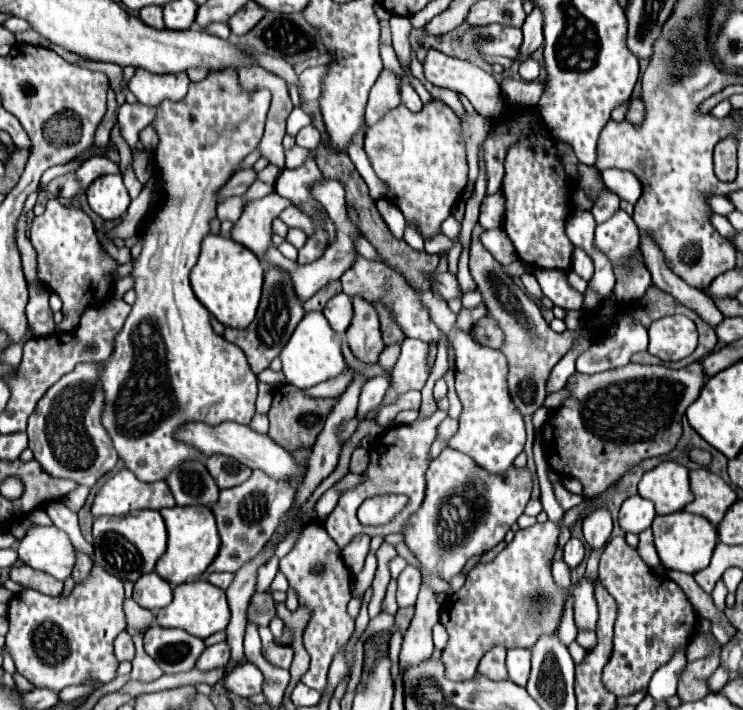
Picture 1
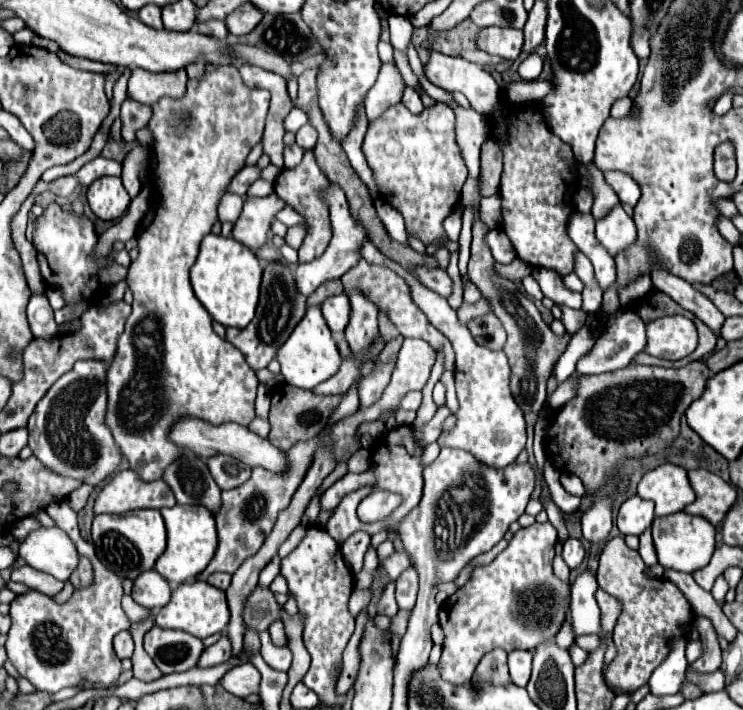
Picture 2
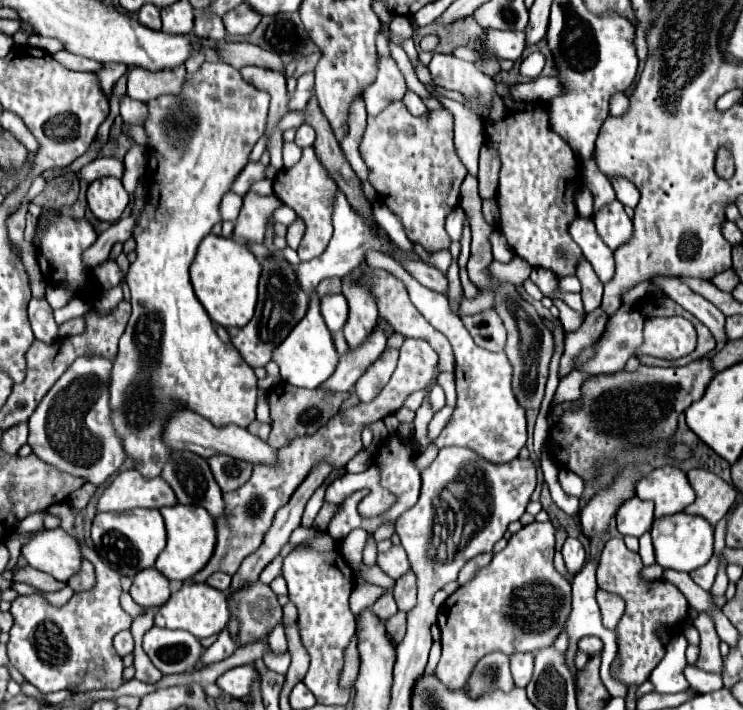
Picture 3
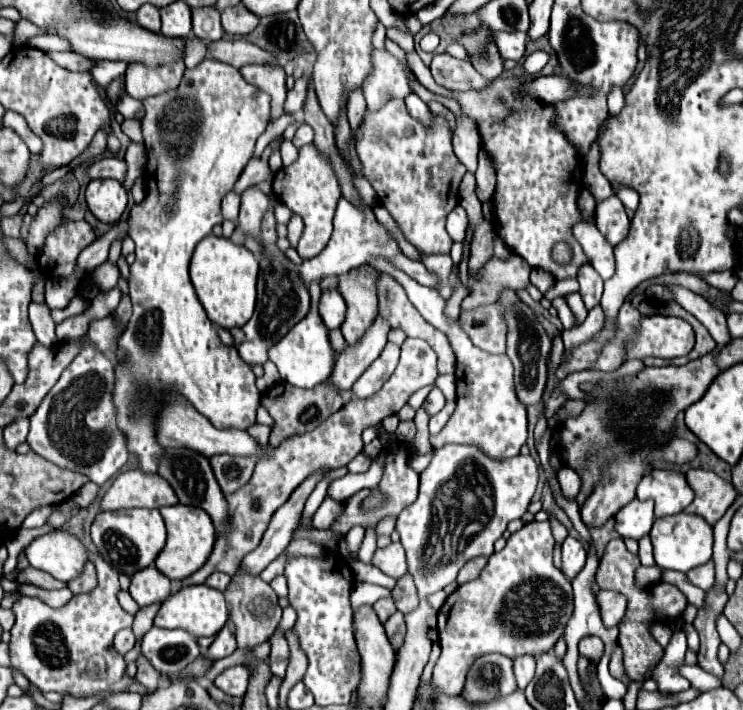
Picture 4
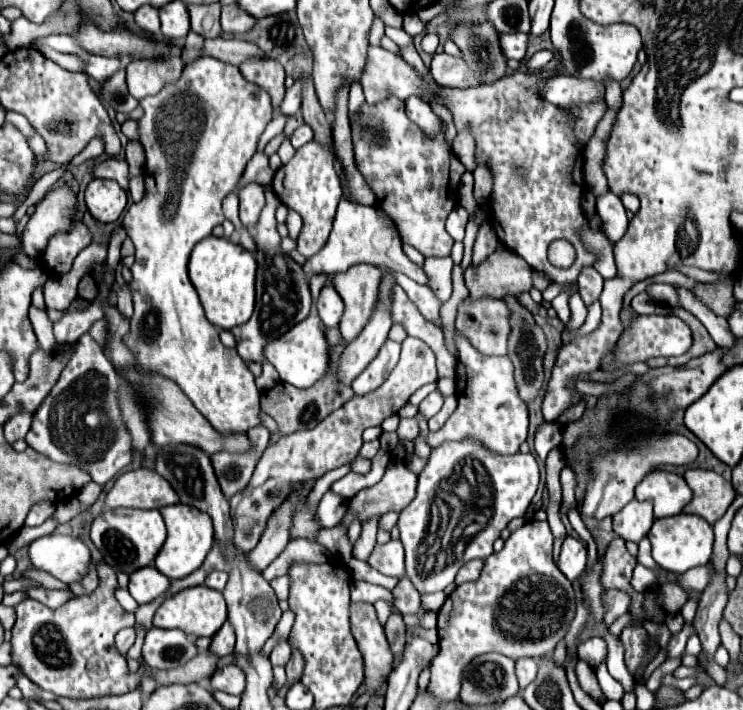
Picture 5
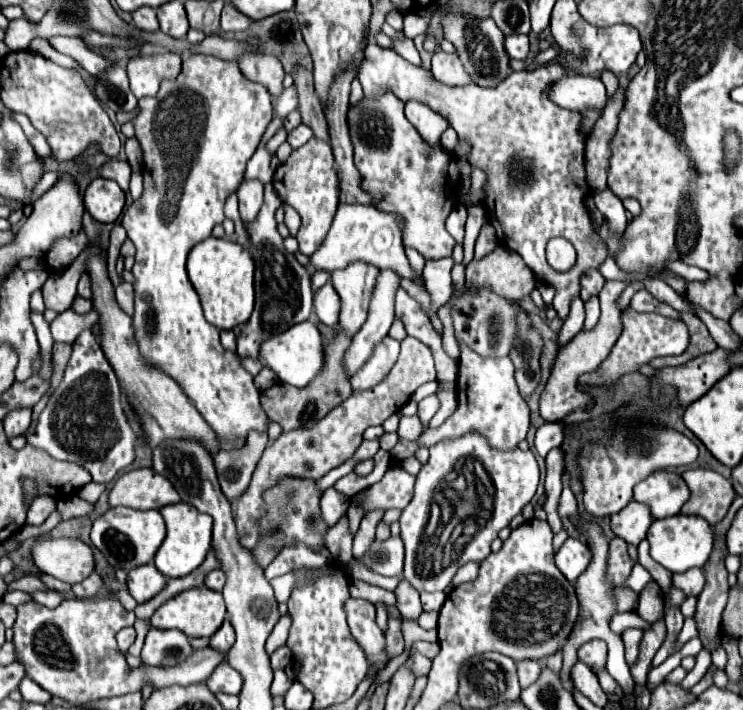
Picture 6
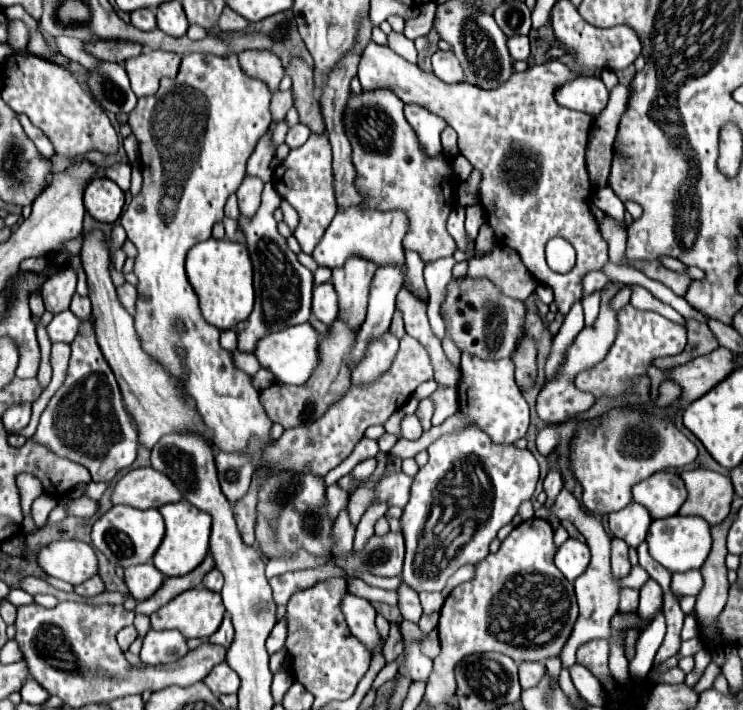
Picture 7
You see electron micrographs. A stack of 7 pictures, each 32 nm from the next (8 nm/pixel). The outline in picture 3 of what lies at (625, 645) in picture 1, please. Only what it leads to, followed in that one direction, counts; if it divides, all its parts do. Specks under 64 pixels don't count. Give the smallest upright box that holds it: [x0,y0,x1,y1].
[598,538,688,688]

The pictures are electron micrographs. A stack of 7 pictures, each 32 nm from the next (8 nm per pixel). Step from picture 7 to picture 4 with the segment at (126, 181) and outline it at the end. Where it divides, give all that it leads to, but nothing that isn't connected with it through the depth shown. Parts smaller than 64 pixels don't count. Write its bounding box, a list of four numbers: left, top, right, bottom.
[86,158,126,182]

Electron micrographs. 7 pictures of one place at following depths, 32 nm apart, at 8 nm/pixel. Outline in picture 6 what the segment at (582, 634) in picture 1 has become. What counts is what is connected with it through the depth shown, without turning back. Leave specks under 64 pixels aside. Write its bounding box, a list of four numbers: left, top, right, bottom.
[578,640,606,672]

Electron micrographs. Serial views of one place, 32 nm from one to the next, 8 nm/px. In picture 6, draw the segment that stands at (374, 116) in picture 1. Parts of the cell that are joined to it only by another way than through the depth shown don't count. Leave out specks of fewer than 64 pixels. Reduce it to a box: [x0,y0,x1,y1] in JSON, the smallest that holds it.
[358,44,606,320]

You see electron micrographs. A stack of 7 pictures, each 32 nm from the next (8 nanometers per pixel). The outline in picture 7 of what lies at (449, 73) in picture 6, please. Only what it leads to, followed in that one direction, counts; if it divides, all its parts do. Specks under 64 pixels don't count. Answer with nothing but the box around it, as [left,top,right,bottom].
[432,50,464,84]

